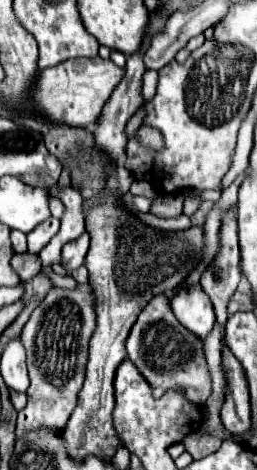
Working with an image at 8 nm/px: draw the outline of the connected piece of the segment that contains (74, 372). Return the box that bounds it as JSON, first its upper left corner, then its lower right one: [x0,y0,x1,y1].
[18,283,94,437]

